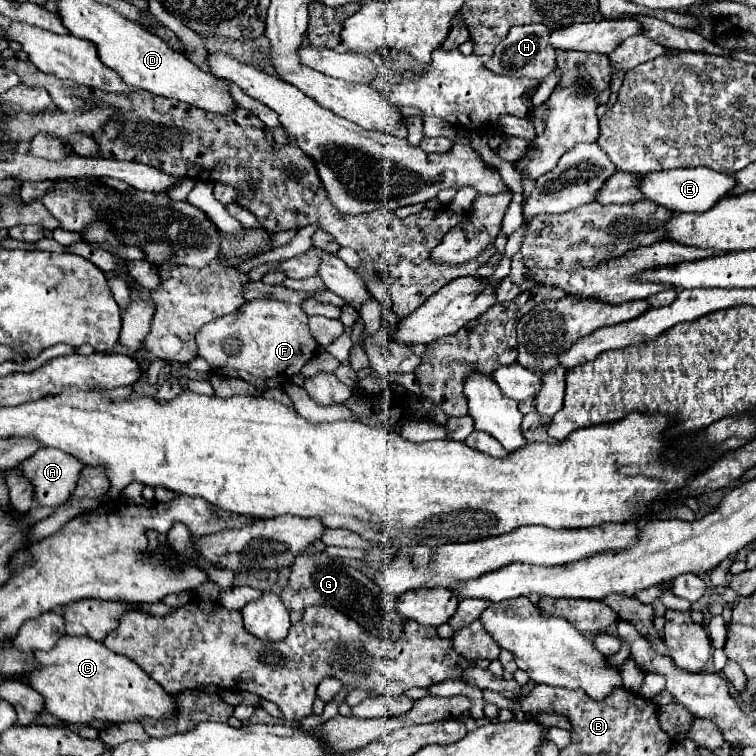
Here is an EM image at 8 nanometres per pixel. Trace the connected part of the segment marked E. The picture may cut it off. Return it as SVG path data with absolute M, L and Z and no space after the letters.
M693 167L693 169L675 169L675 171L651 171L647 175L639 175L637 187L645 199L669 207L671 211L701 213L711 209L719 199L723 199L727 191L735 187L735 179L707 167Z

